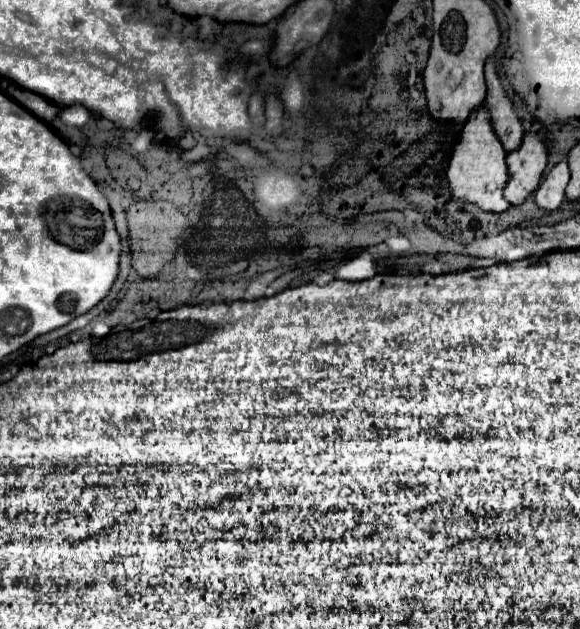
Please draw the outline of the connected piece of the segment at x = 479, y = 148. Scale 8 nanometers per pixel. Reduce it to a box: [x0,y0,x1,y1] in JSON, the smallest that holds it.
[446,105,510,213]

